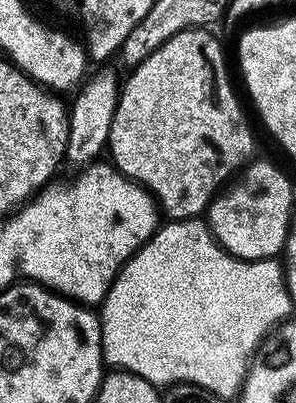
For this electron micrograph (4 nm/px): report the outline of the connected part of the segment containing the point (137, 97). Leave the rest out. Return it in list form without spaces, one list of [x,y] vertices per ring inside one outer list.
[[[206,28],[190,29],[187,32],[179,33],[169,39],[155,53],[151,53],[139,66],[132,68],[129,74],[131,74],[131,78],[128,81],[126,78],[119,94],[119,106],[117,107],[119,121],[113,119],[113,127],[111,128],[109,157],[111,153],[112,158],[110,157],[110,160],[115,163],[119,163],[119,160],[131,160],[133,164],[140,165],[143,168],[143,173],[134,174],[133,180],[151,192],[151,196],[158,201],[160,210],[166,216],[168,213],[168,218],[171,221],[193,221],[202,218],[210,210],[211,202],[219,196],[221,190],[228,183],[223,180],[223,177],[199,177],[197,174],[230,173],[232,177],[235,177],[251,161],[251,156],[257,150],[257,143],[255,143],[255,141],[257,142],[256,134],[253,132],[248,118],[243,118],[243,109],[239,106],[238,99],[235,98],[235,89],[231,86],[230,75],[227,74],[227,61],[223,58],[223,49],[219,46],[218,39]]]

